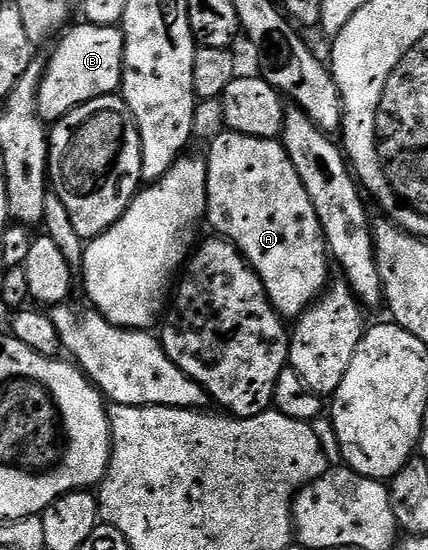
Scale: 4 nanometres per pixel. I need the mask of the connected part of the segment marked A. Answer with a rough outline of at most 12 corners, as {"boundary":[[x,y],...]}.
{"boundary":[[208,142],[207,225],[300,317],[330,284],[285,146]]}

